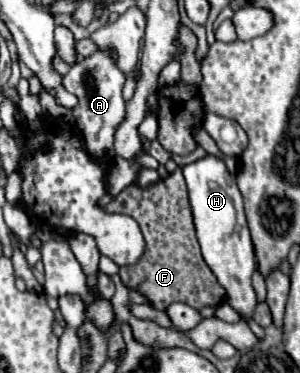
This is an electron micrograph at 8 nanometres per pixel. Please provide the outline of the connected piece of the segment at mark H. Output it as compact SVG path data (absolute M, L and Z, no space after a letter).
M206 154L204 158L182 166L182 174L186 178L190 194L194 228L202 248L202 258L214 272L220 286L226 290L228 296L226 302L240 314L240 320L248 322L254 316L254 308L258 304L252 288L252 274L256 270L256 260L250 230L242 208L242 196L234 184L234 176L228 172L226 164L214 154Z

